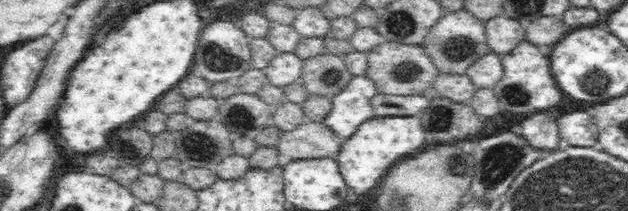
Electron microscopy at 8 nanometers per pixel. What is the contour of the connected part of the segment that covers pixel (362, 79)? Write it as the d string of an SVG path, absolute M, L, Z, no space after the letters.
M365 75L353 76L340 93L329 97L333 106L322 122L343 140L350 138L360 125L377 117L371 104L376 94L377 84L370 78Z

